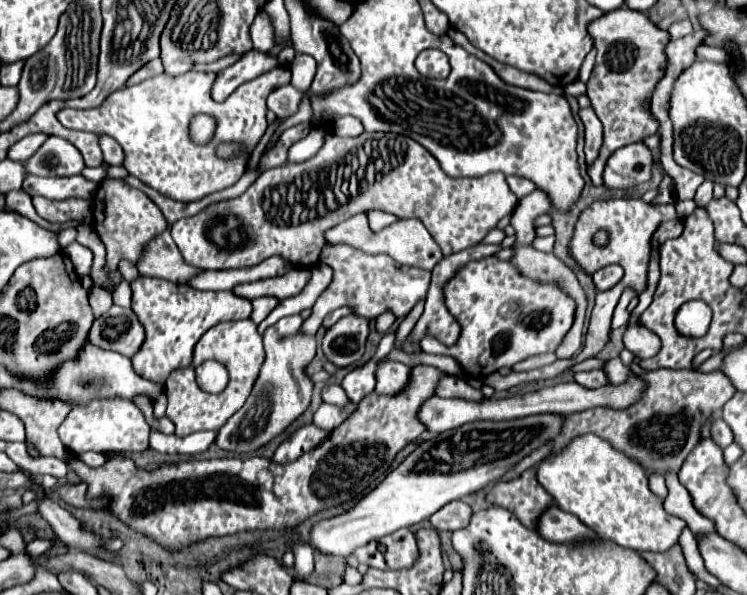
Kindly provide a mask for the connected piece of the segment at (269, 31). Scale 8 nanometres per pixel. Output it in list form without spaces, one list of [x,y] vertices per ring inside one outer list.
[[[259,12],[259,16],[255,18],[255,24],[251,26],[251,40],[253,40],[253,50],[267,52],[275,46],[273,26],[265,12]]]

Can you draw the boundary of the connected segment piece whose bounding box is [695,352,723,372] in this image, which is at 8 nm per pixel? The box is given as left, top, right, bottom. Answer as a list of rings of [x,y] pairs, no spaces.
[[[715,352],[711,358],[707,358],[699,368],[695,368],[697,372],[715,372],[721,368],[721,360],[723,360],[723,354],[721,352]]]

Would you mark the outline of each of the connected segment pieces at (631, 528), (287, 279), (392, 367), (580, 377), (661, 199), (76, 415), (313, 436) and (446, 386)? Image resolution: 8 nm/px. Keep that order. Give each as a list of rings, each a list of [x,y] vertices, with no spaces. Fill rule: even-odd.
[[[583,434],[571,440],[559,454],[553,454],[537,464],[537,480],[539,484],[551,494],[555,504],[569,514],[575,514],[587,528],[591,528],[599,538],[613,540],[615,544],[635,550],[635,552],[665,552],[673,544],[677,544],[677,538],[681,530],[685,528],[685,522],[681,518],[675,518],[665,512],[663,500],[657,498],[649,490],[647,472],[643,466],[631,458],[627,458],[623,452],[615,450],[607,440],[595,436],[595,434]]]
[[[293,268],[285,276],[279,276],[279,278],[263,278],[249,284],[237,284],[231,292],[245,300],[255,300],[261,296],[275,296],[277,300],[285,300],[289,296],[299,294],[303,286],[307,284],[309,276],[311,276],[309,270]]]
[[[379,360],[375,378],[377,378],[377,388],[375,388],[377,392],[395,394],[395,392],[403,390],[403,386],[407,384],[409,368],[395,360]]]
[[[603,370],[577,372],[573,378],[575,378],[575,382],[577,382],[577,384],[583,384],[585,388],[591,388],[591,390],[601,388],[601,386],[605,386],[605,384],[607,384],[607,376],[603,374]]]
[[[663,172],[663,180],[659,184],[659,194],[653,200],[652,204],[673,204],[675,202],[675,188],[673,188],[673,180]]]
[[[93,400],[83,408],[75,406],[59,426],[59,438],[63,446],[75,454],[83,454],[87,450],[101,454],[143,452],[149,448],[149,432],[151,430],[143,412],[127,400]]]
[[[307,424],[307,426],[301,426],[297,428],[291,436],[287,436],[279,448],[275,450],[275,456],[273,460],[277,464],[287,464],[291,460],[297,460],[303,452],[319,446],[321,442],[325,442],[329,438],[329,430],[323,430],[323,428],[317,428],[315,424]]]
[[[443,374],[439,378],[439,384],[435,386],[435,396],[463,398],[463,400],[483,400],[483,394],[477,388],[467,384],[463,378],[457,378],[457,376],[451,376],[451,374]]]

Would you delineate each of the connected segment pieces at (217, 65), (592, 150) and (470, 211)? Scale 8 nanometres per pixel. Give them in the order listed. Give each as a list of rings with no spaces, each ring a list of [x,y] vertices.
[[[231,54],[231,56],[225,56],[225,58],[221,58],[221,60],[217,60],[217,62],[211,62],[211,64],[199,64],[199,66],[195,66],[195,68],[197,68],[197,70],[207,70],[207,72],[221,72],[223,68],[235,64],[239,58],[241,58],[239,54]]]
[[[581,108],[579,112],[583,124],[585,124],[585,160],[587,164],[591,164],[591,160],[595,160],[595,156],[599,156],[599,148],[601,148],[601,140],[603,140],[603,126],[599,122],[599,118],[595,116],[593,108]]]
[[[403,138],[399,146],[403,146],[403,160],[389,174],[383,174],[373,184],[367,184],[367,188],[359,186],[361,194],[357,196],[357,206],[351,206],[349,202],[343,206],[347,208],[347,218],[355,210],[363,212],[369,208],[385,208],[385,212],[395,214],[397,218],[417,218],[427,226],[429,234],[441,246],[443,256],[475,246],[487,236],[491,228],[497,226],[503,230],[509,224],[511,212],[517,206],[517,196],[511,192],[501,172],[493,172],[475,180],[451,178],[439,168],[439,162],[425,148],[415,144],[415,140]]]

